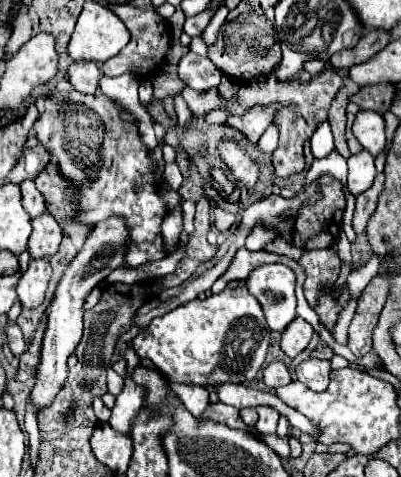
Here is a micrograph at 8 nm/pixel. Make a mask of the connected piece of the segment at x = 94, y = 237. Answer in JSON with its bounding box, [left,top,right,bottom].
[29,217,125,413]

